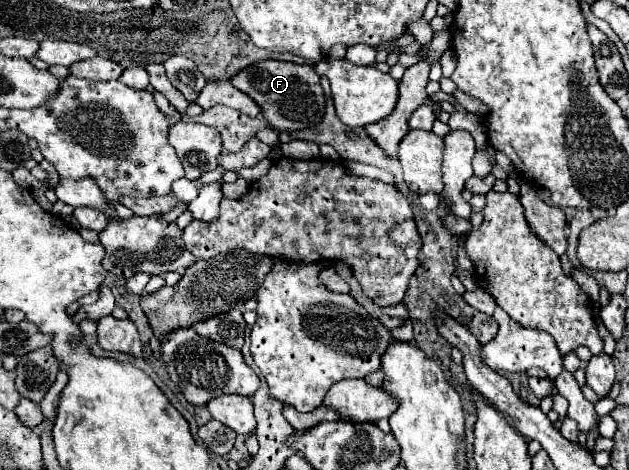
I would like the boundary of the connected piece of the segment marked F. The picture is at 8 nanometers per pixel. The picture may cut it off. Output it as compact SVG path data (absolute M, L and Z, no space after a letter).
M264 60L248 66L232 78L232 86L246 92L262 108L262 114L276 130L314 128L324 116L326 98L320 86L320 76L308 64L292 64L280 60Z

